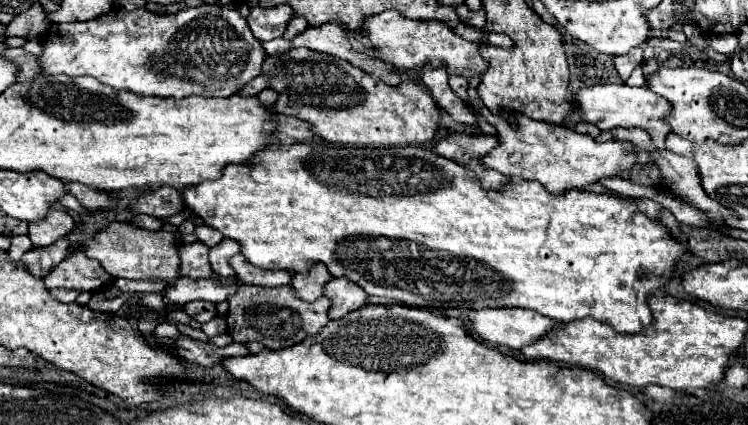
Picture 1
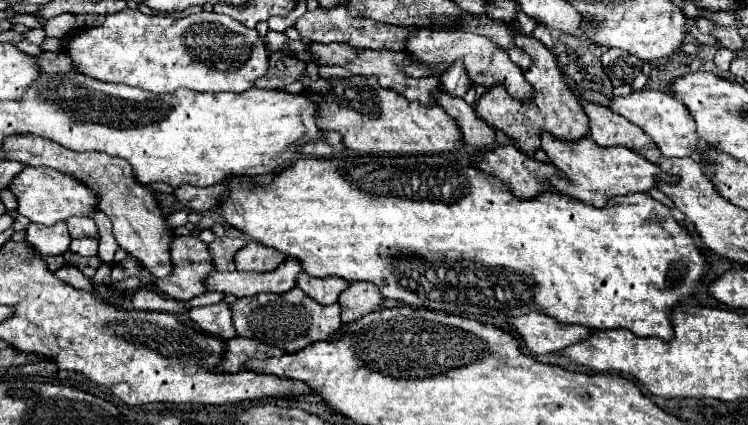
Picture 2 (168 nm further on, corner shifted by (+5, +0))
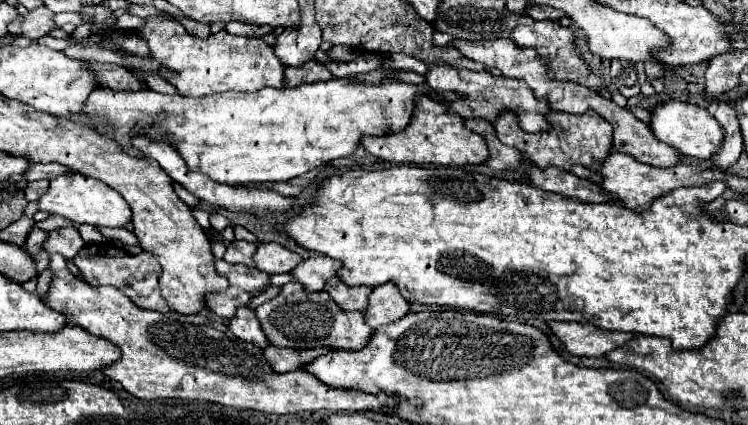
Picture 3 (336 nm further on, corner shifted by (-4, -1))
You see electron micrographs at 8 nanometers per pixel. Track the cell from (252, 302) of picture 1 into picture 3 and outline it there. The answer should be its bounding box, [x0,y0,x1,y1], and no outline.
[256,283,372,349]

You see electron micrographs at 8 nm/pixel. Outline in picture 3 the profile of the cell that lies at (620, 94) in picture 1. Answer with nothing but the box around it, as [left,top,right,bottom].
[652,101,724,161]

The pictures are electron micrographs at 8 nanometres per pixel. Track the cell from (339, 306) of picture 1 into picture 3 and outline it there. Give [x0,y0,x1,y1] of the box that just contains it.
[364,283,410,329]

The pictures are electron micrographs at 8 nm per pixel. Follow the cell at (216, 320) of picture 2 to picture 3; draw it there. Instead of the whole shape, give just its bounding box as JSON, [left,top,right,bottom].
[228,307,270,349]

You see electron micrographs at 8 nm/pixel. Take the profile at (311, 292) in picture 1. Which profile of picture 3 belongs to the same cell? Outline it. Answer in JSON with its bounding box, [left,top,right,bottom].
[328,279,372,311]

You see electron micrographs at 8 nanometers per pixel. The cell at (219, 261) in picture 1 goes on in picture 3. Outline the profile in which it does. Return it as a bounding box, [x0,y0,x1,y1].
[224,241,256,267]

